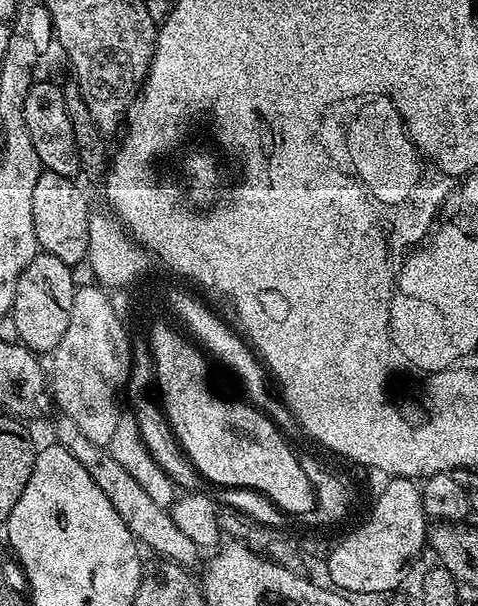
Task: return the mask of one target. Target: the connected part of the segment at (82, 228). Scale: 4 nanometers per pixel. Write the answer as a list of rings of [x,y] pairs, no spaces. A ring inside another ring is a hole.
[[[44,171],[33,188],[33,224],[40,249],[70,266],[77,266],[86,259],[89,244],[91,206],[76,184],[72,178]]]

